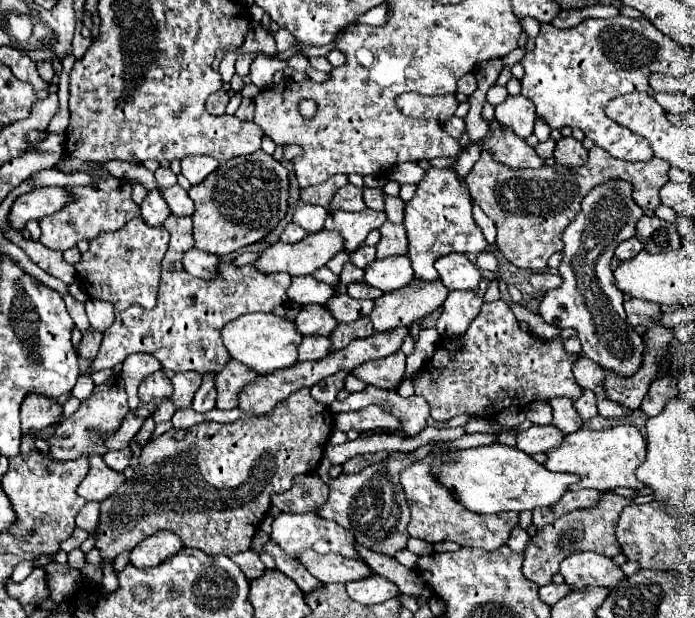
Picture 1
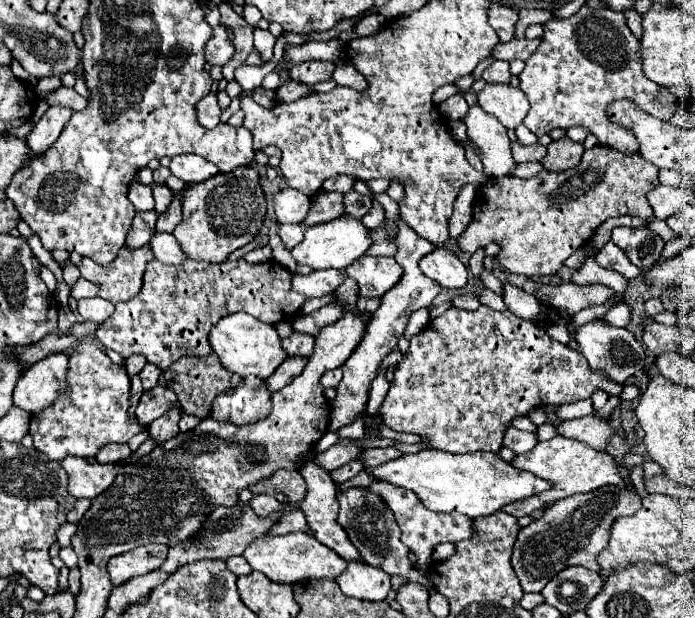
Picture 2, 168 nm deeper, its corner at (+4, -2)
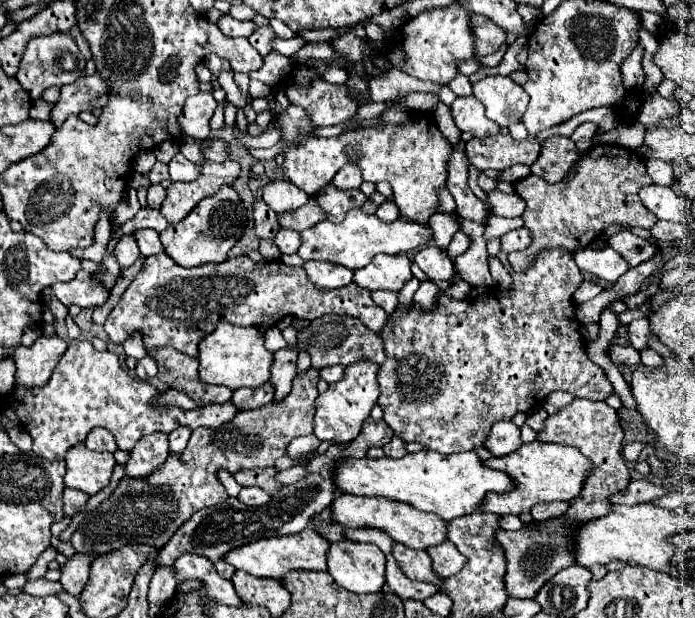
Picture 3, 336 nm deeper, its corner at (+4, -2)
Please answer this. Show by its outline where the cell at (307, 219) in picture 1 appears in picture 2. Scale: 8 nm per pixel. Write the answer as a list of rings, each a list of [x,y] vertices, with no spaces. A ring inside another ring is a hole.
[[[284,188],[274,194],[274,210],[280,224],[300,224],[310,210],[310,198],[292,188]]]

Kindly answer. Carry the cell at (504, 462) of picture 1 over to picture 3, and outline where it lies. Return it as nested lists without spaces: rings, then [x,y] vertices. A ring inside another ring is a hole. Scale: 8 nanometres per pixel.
[[[422,450],[416,454],[406,454],[400,460],[392,458],[346,458],[340,462],[334,470],[334,482],[336,486],[346,494],[356,496],[384,496],[392,500],[406,502],[422,512],[432,512],[436,516],[442,516],[446,522],[482,512],[484,500],[488,494],[498,492],[510,492],[514,488],[512,476],[500,470],[488,468],[476,452],[460,452],[456,456],[440,456],[440,452]]]

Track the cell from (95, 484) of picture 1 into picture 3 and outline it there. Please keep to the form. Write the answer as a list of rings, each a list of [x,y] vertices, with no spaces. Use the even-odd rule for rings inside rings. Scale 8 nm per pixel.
[[[86,446],[70,448],[66,454],[64,484],[68,488],[94,496],[110,484],[114,464],[116,464],[116,460],[108,452],[104,452],[104,454],[92,452]]]

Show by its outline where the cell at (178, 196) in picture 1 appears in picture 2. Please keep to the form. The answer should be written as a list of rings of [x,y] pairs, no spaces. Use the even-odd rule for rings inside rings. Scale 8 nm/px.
[[[154,184],[152,186],[152,192],[154,192],[154,200],[156,200],[156,212],[164,212],[168,210],[168,204],[172,200],[172,192],[166,184]]]

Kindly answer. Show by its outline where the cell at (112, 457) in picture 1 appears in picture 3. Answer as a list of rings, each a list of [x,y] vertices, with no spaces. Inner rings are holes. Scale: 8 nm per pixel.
[[[98,428],[92,434],[88,434],[86,446],[90,450],[94,450],[94,452],[110,452],[110,454],[114,454],[118,450],[114,436],[108,430],[104,430],[104,428]]]

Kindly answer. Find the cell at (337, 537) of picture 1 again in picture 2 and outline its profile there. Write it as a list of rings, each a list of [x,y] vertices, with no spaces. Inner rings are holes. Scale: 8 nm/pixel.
[[[254,494],[250,500],[250,508],[258,514],[258,516],[268,516],[272,510],[280,510],[280,502],[268,494]]]

